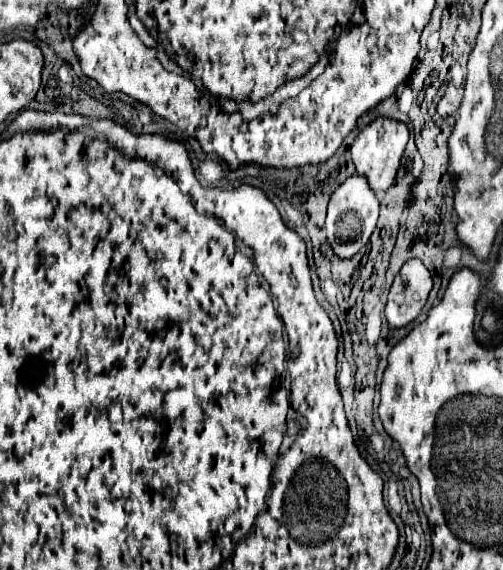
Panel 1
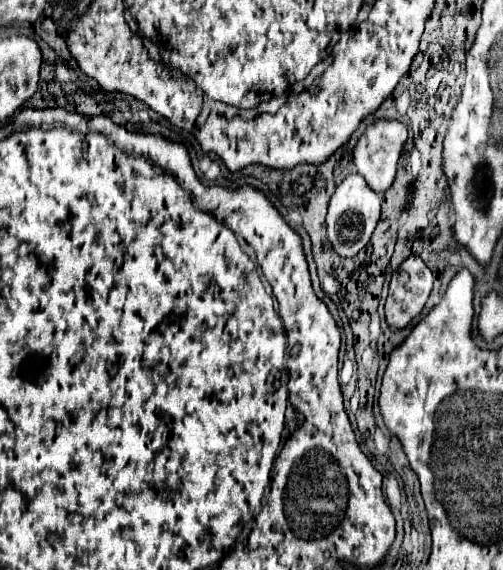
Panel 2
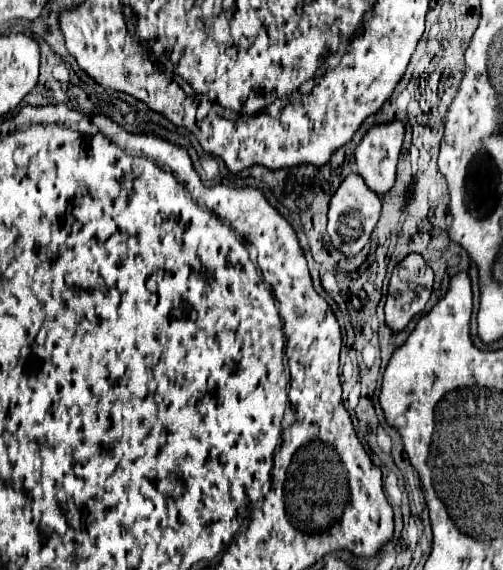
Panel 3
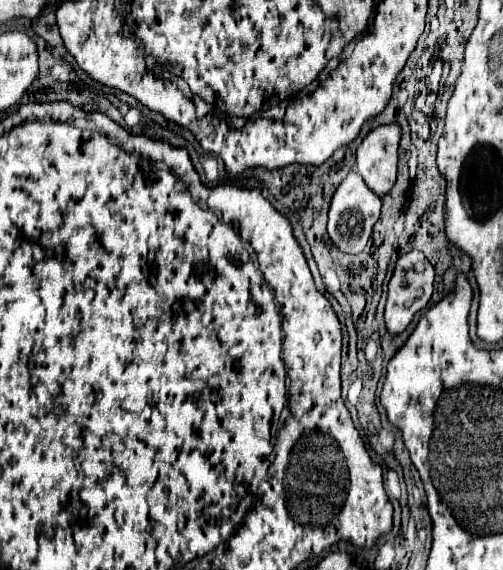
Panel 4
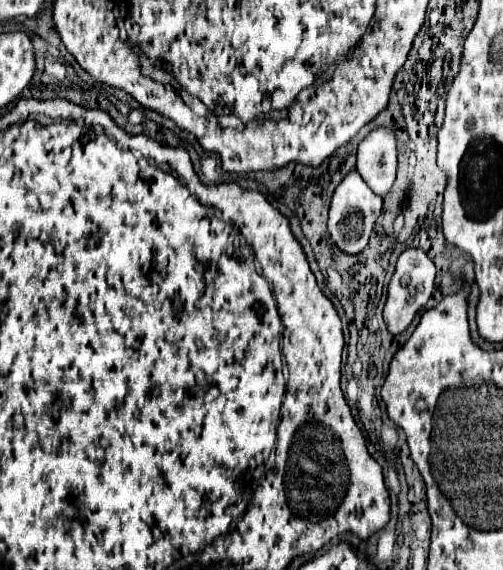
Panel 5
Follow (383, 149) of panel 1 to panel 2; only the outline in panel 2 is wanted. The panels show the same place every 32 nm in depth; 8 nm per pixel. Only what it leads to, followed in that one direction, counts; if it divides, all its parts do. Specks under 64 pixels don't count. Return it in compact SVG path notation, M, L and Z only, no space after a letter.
M376 120L358 138L358 142L352 150L352 158L354 158L354 164L358 168L358 174L362 174L366 178L368 186L374 192L386 192L392 186L394 176L396 176L396 166L398 166L398 160L402 156L406 138L408 138L406 124L396 122L396 120Z

